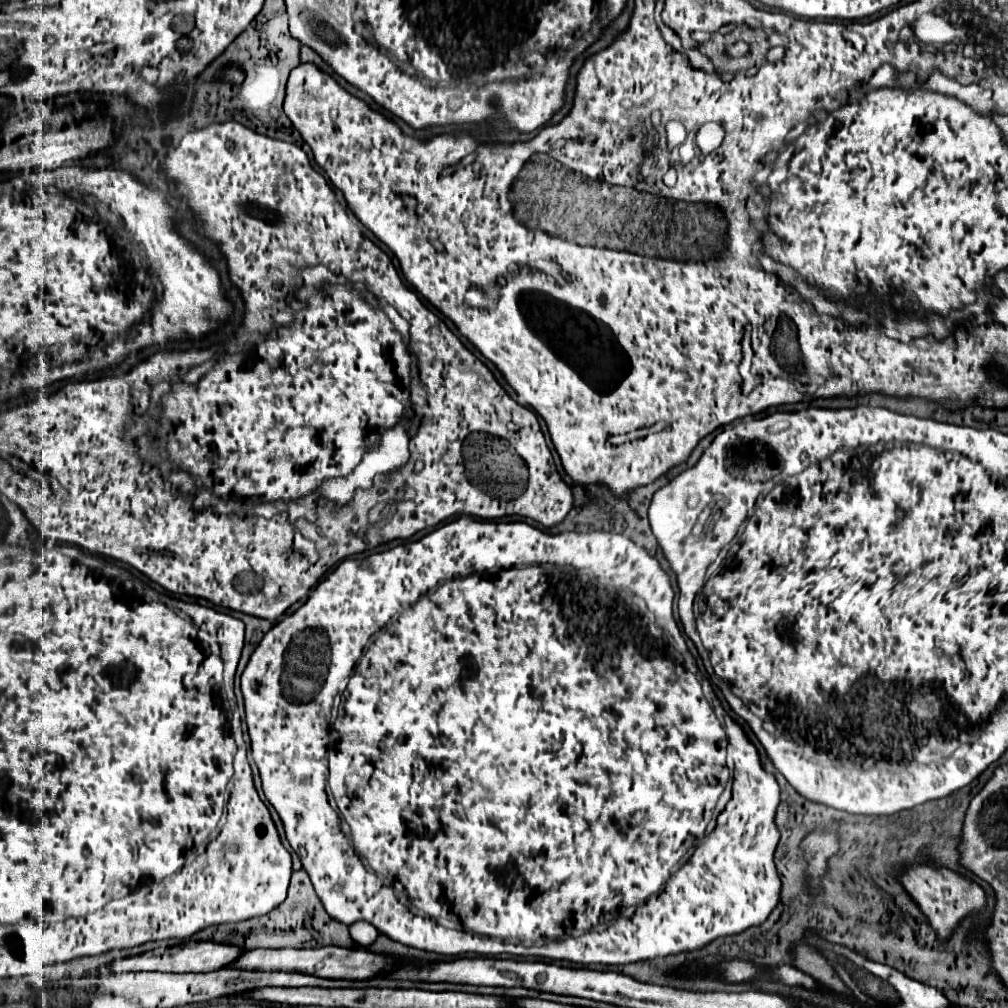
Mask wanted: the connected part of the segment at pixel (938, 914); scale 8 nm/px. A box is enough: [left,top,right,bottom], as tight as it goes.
[900,866,986,940]

